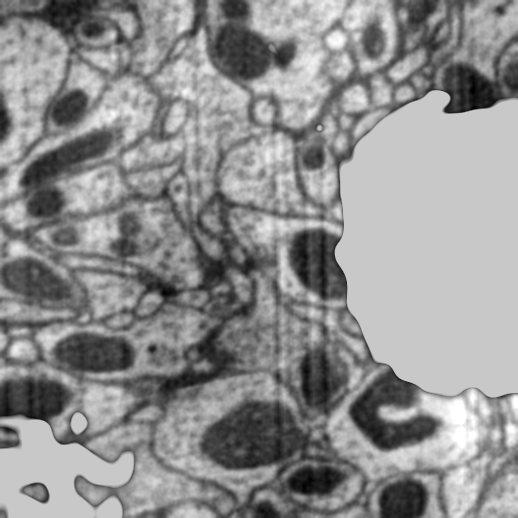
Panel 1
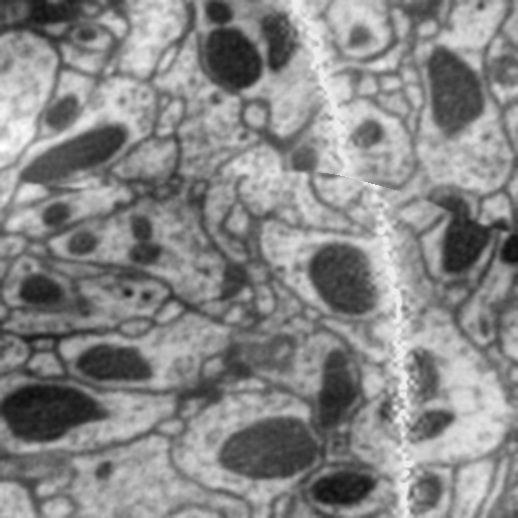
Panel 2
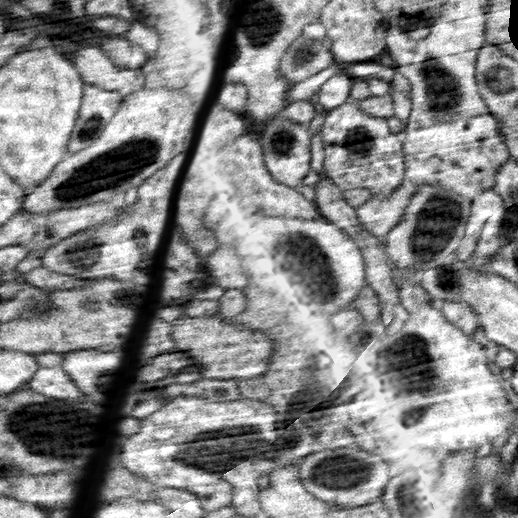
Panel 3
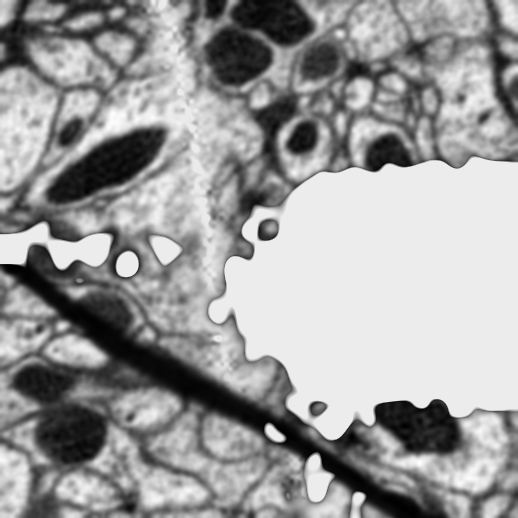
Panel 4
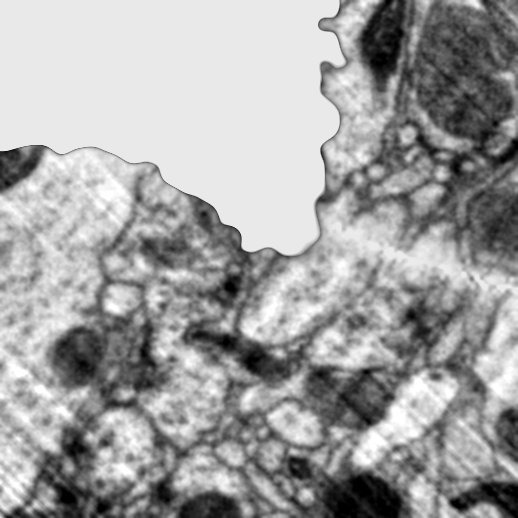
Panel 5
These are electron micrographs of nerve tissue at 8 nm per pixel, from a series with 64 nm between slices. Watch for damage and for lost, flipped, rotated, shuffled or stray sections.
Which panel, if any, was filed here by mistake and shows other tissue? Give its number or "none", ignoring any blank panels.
5

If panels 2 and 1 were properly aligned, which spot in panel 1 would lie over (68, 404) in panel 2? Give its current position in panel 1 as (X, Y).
(53, 394)

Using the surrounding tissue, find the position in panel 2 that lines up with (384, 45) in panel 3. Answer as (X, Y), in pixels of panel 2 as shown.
(395, 41)

